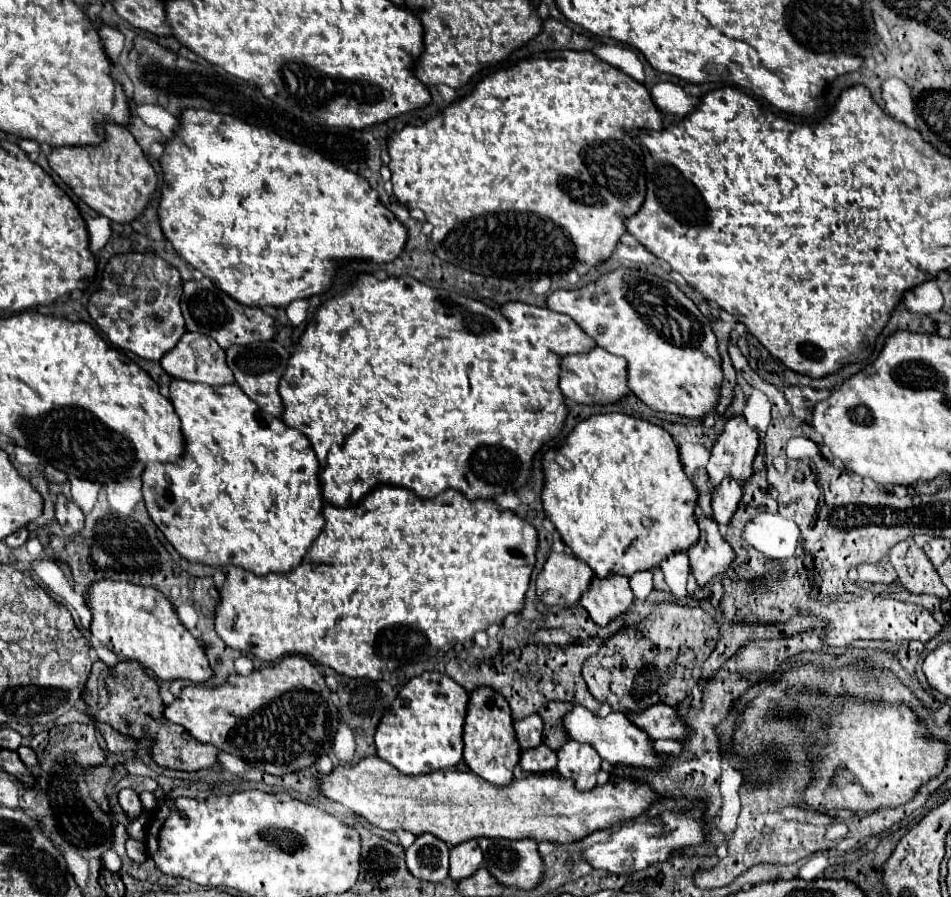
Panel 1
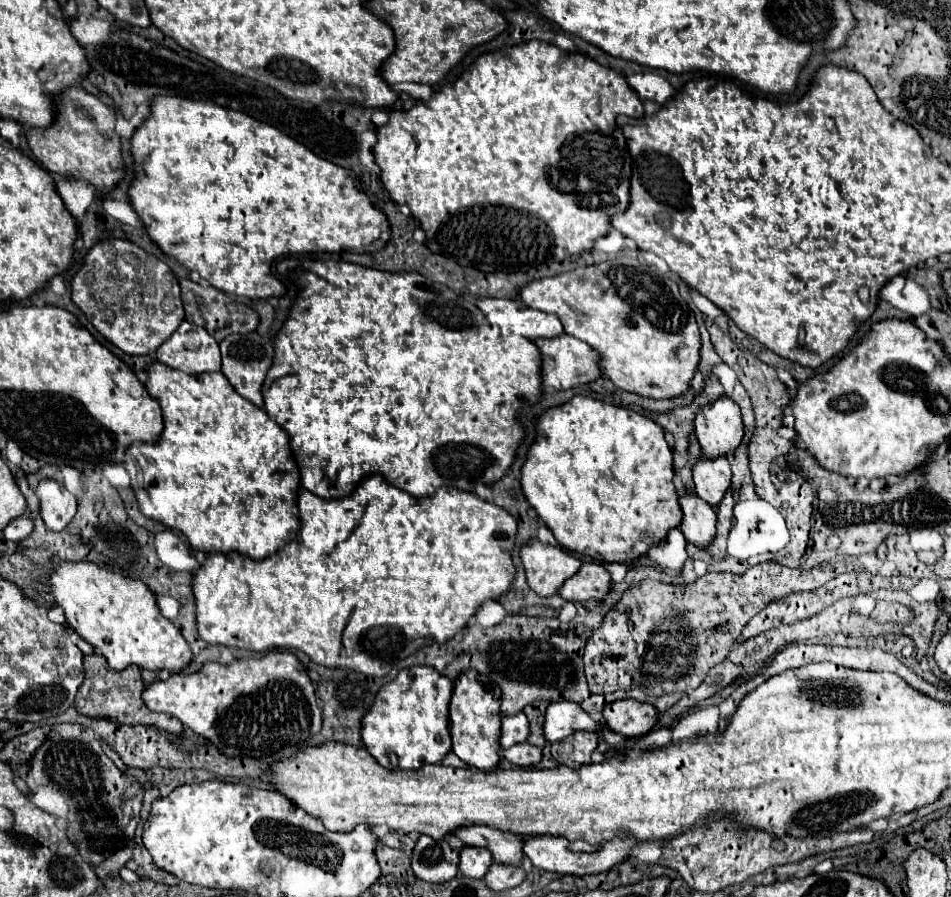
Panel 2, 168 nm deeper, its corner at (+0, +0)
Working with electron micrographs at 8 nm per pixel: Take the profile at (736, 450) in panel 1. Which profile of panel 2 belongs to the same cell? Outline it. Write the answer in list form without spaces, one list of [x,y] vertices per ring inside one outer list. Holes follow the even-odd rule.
[[[719,396],[713,404],[703,406],[693,424],[701,450],[709,458],[735,452],[743,438],[741,410],[729,396]]]

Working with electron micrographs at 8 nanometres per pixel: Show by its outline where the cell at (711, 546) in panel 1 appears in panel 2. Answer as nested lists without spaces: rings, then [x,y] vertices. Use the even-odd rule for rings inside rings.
[[[691,492],[679,496],[679,506],[683,512],[681,530],[687,542],[707,548],[715,536],[715,510],[703,498]]]

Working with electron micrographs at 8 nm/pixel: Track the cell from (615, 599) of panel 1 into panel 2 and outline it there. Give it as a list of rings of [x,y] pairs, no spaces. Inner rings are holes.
[[[585,562],[581,568],[563,582],[557,594],[569,602],[585,602],[585,600],[603,600],[609,592],[611,576],[603,568],[603,564]]]

